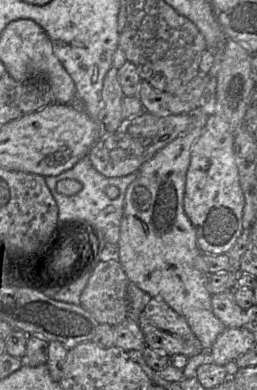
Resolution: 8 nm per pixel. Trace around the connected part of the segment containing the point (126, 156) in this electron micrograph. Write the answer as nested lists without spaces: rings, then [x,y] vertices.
[[[150,112],[124,119],[114,132],[101,136],[89,150],[92,166],[106,177],[123,177],[137,172],[151,159],[180,135],[187,132],[193,121],[193,114],[158,116]]]

